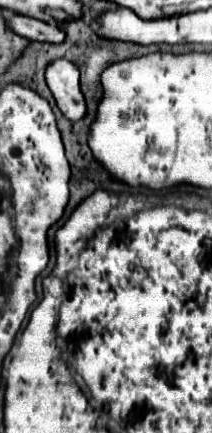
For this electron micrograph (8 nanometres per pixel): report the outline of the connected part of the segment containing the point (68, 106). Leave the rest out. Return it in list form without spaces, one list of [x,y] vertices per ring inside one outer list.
[[[56,60],[46,70],[46,84],[52,90],[60,112],[68,120],[82,120],[86,116],[86,102],[78,88],[78,68],[70,60]]]

